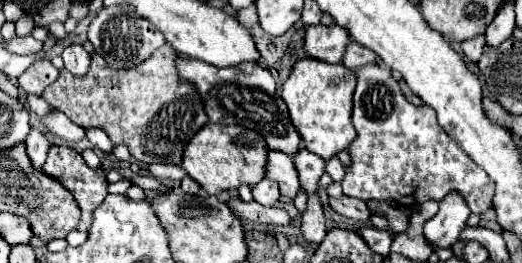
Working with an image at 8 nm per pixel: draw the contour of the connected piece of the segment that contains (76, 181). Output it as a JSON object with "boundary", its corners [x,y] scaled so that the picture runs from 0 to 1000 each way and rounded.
{"boundary":[[[100,551],[92,574],[92,605],[80,635],[96,673],[111,681],[126,703],[126,719],[142,741],[157,795],[149,878],[169,878],[176,840],[176,802],[199,764],[203,734],[203,673],[199,650],[180,658],[149,574],[126,551]]]}

